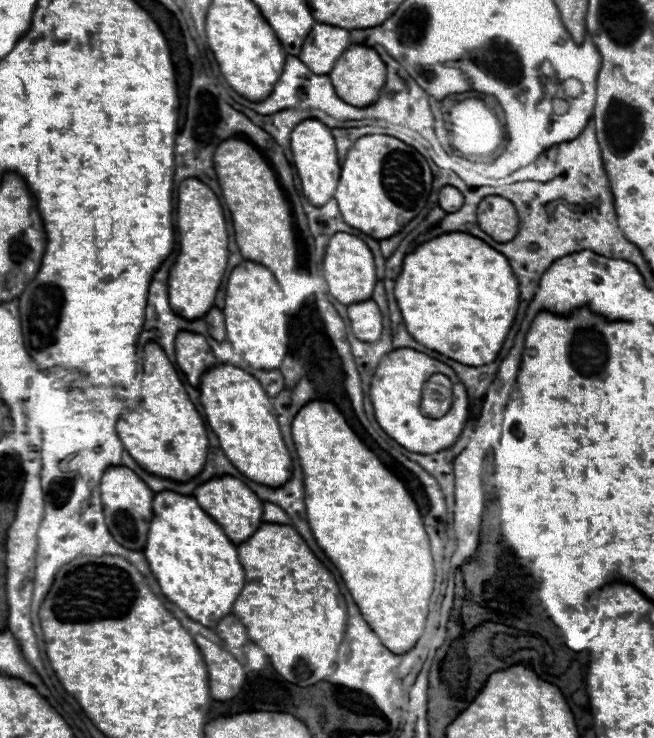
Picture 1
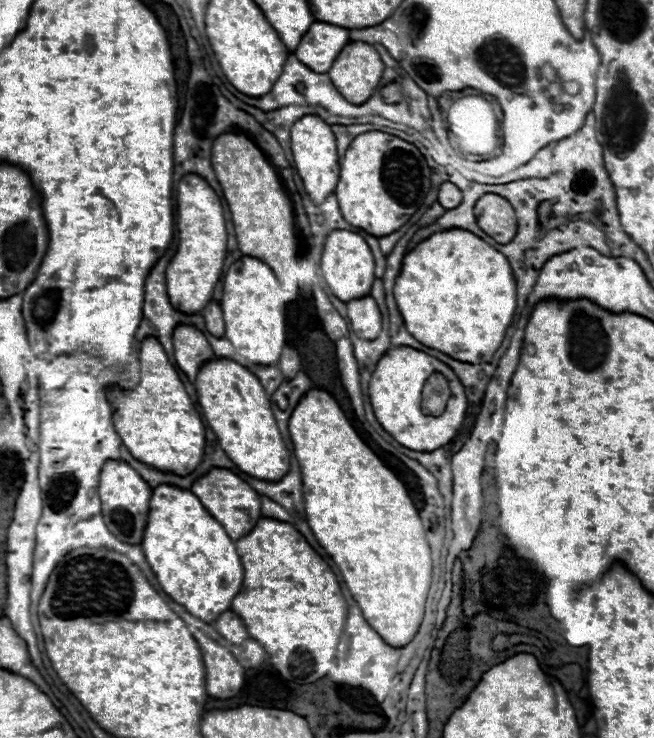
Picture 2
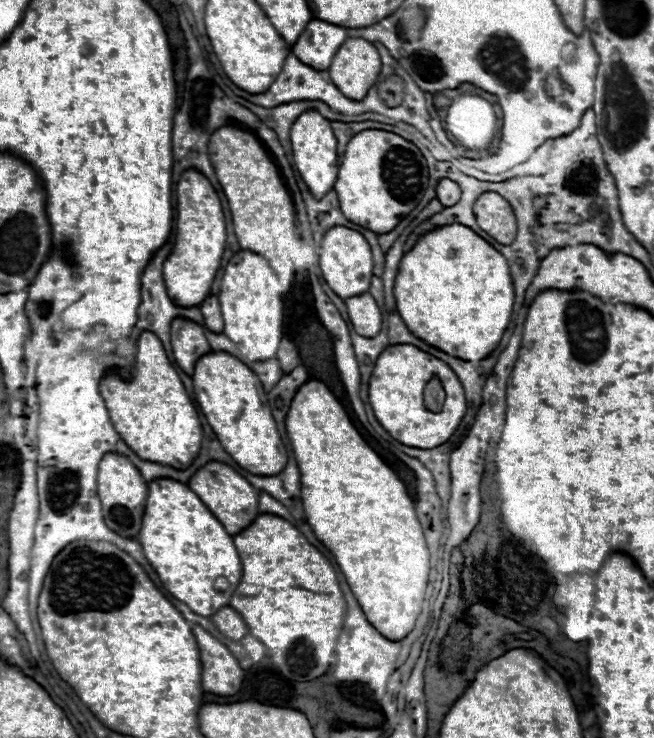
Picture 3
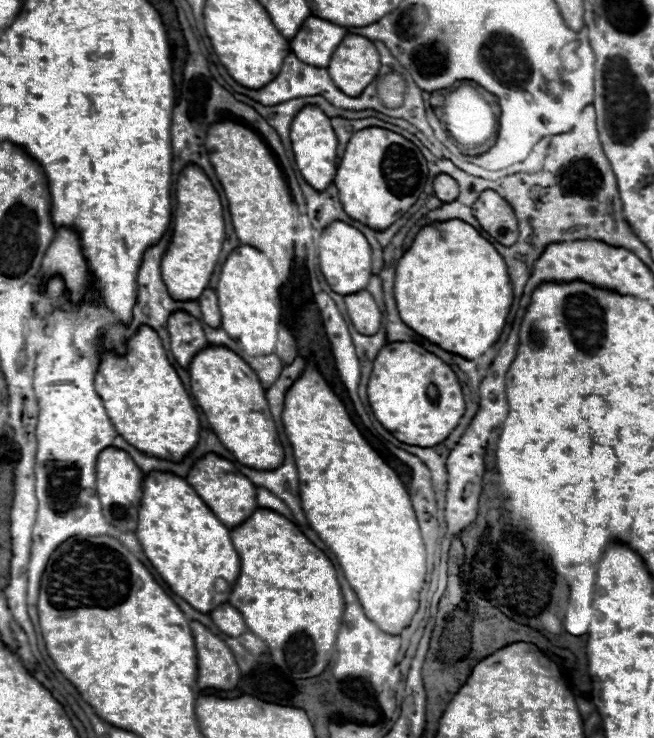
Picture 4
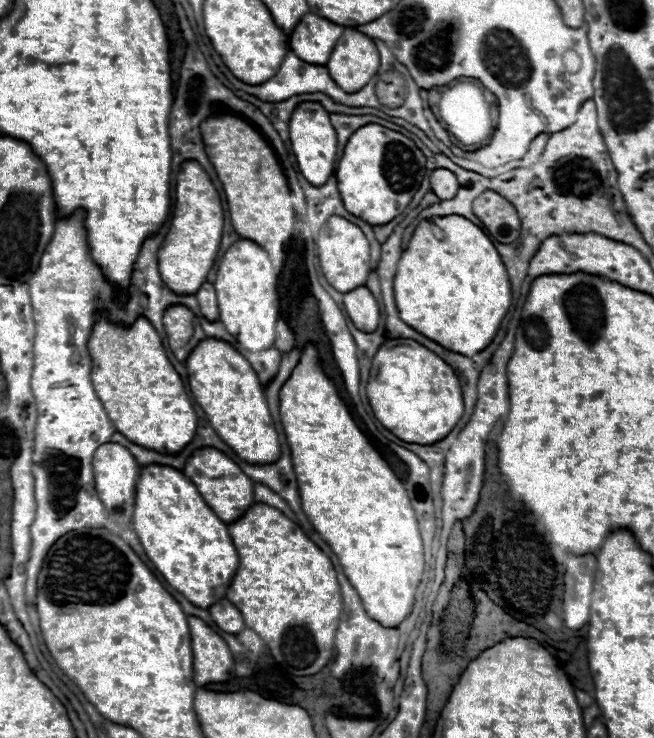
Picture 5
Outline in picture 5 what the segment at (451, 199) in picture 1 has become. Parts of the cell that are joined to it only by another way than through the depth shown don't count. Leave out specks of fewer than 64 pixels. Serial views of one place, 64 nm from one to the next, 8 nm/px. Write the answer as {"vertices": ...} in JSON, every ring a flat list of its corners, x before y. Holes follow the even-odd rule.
{"vertices":[[438,168,438,170,432,172,430,184,432,184,432,192,440,200,450,200,458,192,458,180,456,180,456,176,452,172,444,170,444,168]]}

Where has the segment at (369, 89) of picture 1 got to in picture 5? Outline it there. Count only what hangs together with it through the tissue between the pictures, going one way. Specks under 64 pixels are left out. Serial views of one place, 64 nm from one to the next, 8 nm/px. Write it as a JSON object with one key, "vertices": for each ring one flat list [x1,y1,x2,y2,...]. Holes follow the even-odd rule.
{"vertices":[[346,28,344,36,340,36,340,42,332,50,326,68,344,92,358,92,380,68,378,50,368,36,354,28]]}

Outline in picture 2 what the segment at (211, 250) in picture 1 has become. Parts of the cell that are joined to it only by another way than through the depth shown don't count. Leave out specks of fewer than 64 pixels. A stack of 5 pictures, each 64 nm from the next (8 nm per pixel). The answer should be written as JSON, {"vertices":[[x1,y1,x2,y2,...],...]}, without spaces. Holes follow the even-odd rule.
{"vertices":[[184,176,178,182,178,252,168,264,166,288,170,304,184,314,198,314,212,300,214,286,218,284,226,256,226,222,218,194,200,176]]}

